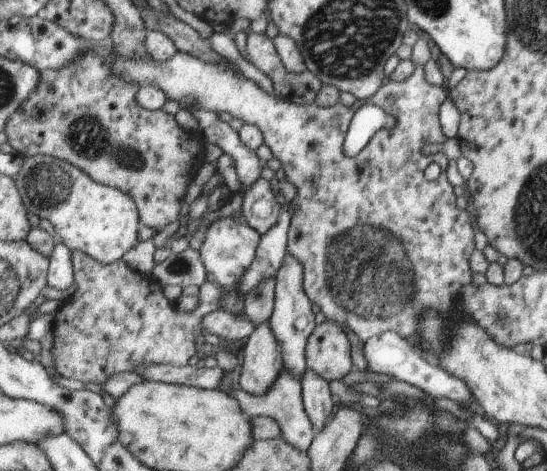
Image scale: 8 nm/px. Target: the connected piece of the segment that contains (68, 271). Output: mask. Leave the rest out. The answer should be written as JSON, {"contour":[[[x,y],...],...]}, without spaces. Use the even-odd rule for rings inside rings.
{"contour":[[[60,241],[49,255],[48,285],[54,289],[60,289],[63,293],[67,293],[66,289],[75,283],[72,252],[66,244]]]}

